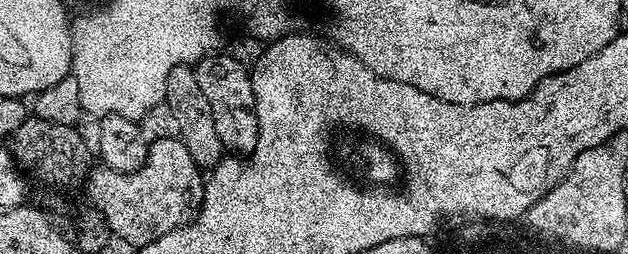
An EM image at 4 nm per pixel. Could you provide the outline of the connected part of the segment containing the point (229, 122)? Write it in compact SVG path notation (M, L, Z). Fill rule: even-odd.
M220 55L203 56L194 65L198 86L202 86L206 102L210 102L210 114L214 114L214 130L218 130L222 146L232 154L247 154L254 150L258 142L258 118L252 78L249 69L243 68L234 57Z

